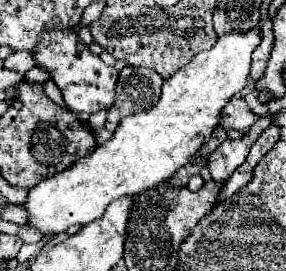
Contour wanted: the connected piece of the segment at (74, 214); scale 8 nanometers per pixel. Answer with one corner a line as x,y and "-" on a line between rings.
258,29
248,33
226,33
218,43
198,53
174,77
162,85
160,101
142,113
124,117
112,139
98,145
90,157
78,159
74,165
42,179
28,191
24,209
28,211
28,227
42,233
42,241
64,233
72,225
88,225
102,219
106,207
122,195
138,195
156,189
168,181
176,169
186,165
190,157
210,139
214,125
220,121
222,107
246,85
250,55
258,47
262,35

